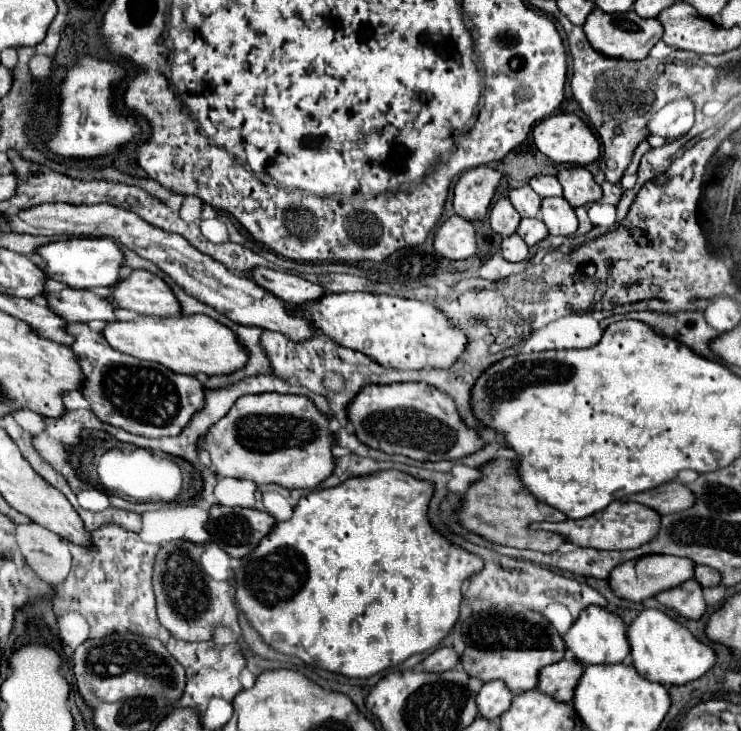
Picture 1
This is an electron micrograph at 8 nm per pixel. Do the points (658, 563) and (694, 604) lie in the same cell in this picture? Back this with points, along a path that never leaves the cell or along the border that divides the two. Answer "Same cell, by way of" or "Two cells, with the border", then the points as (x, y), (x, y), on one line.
Two cells, with the border (655, 597), (664, 590), (669, 590), (670, 588), (674, 588), (674, 586), (682, 585), (682, 582), (687, 582), (693, 579)

